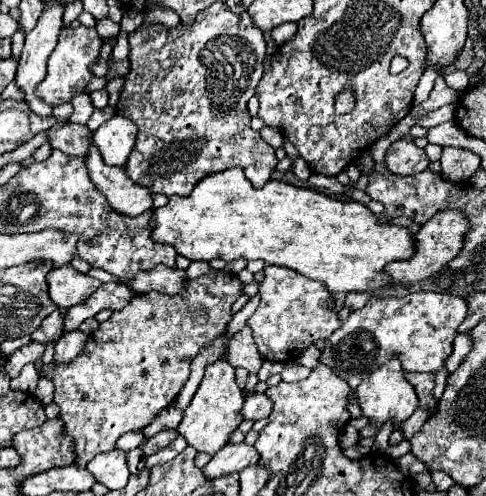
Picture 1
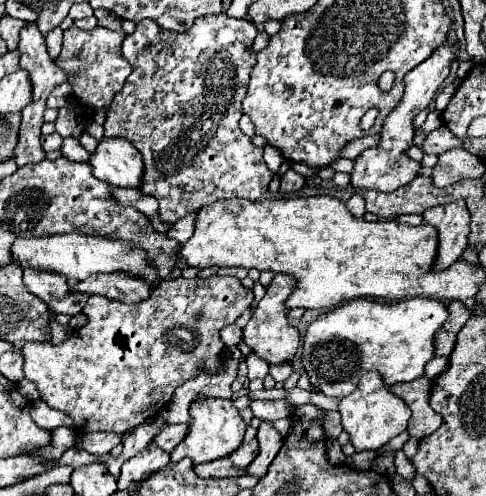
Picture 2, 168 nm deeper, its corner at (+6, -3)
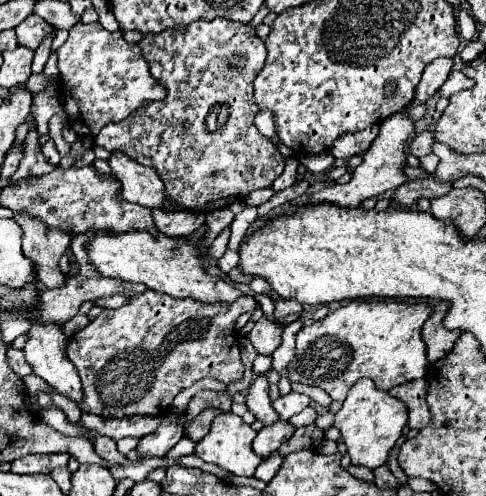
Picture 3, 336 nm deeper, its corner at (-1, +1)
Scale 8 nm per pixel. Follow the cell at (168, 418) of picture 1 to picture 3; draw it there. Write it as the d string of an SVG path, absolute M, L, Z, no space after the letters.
M44 454L44 456L24 456L12 462L14 474L50 474L56 466L66 466L70 460L68 454Z

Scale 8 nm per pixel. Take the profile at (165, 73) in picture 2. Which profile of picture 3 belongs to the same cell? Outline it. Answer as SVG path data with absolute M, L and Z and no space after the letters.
M222 18L214 22L200 20L188 24L188 28L146 34L140 42L140 50L152 76L166 86L168 94L162 102L150 102L126 120L104 126L94 138L94 146L124 152L138 164L154 168L166 186L166 196L174 198L182 210L200 208L202 214L210 214L230 206L234 200L244 200L252 190L270 188L274 178L284 170L284 156L254 126L254 116L260 110L254 102L254 78L266 62L264 42L256 36L254 28Z

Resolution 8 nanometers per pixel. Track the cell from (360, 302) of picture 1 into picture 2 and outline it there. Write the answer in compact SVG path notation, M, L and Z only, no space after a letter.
M275 274L267 294L263 296L263 300L257 304L253 318L249 320L249 324L243 330L243 340L245 344L263 360L267 360L269 364L285 364L291 362L297 354L297 348L301 344L301 336L299 330L293 328L289 324L287 318L287 308L285 308L285 300L289 294L293 294L293 288L297 288L297 280L293 280L293 276L289 274Z

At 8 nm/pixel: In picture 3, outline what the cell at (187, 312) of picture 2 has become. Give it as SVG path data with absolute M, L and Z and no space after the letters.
M152 290L132 296L130 304L118 310L106 308L86 328L70 336L66 348L68 360L76 366L82 378L82 412L92 412L102 418L166 416L172 410L174 396L200 378L212 376L224 384L242 380L244 364L234 336L234 322L242 312L254 308L256 300L252 296L242 296L232 304L204 304L194 298L174 298Z

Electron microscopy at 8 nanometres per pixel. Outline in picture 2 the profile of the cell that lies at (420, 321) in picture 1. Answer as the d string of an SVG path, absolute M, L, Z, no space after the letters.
M357 298L347 302L325 316L319 316L315 322L309 324L305 340L303 340L303 364L309 372L311 384L323 392L325 396L345 398L357 386L363 374L377 370L387 386L397 382L409 382L415 378L425 376L427 362L435 356L433 352L433 336L447 320L447 306L433 298L407 298L401 302L377 302L367 298Z

